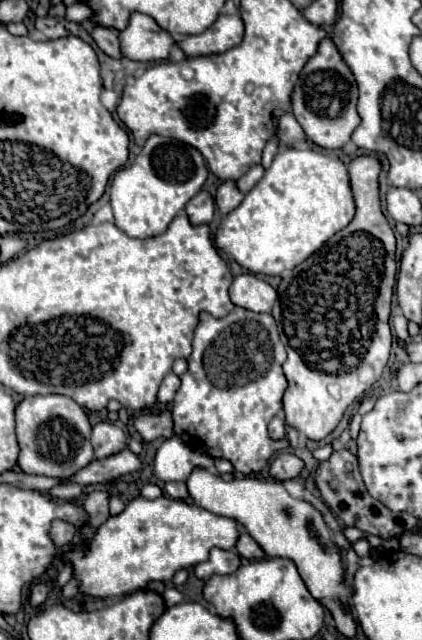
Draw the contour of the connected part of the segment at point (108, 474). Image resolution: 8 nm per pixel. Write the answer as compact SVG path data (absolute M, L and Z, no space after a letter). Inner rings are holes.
M129 449L111 455L109 459L93 459L87 467L83 467L81 471L77 471L71 477L61 479L63 485L69 483L79 483L79 485L95 485L95 483L103 483L103 481L111 481L117 479L121 475L133 473L141 467L141 461L135 453L131 453Z

